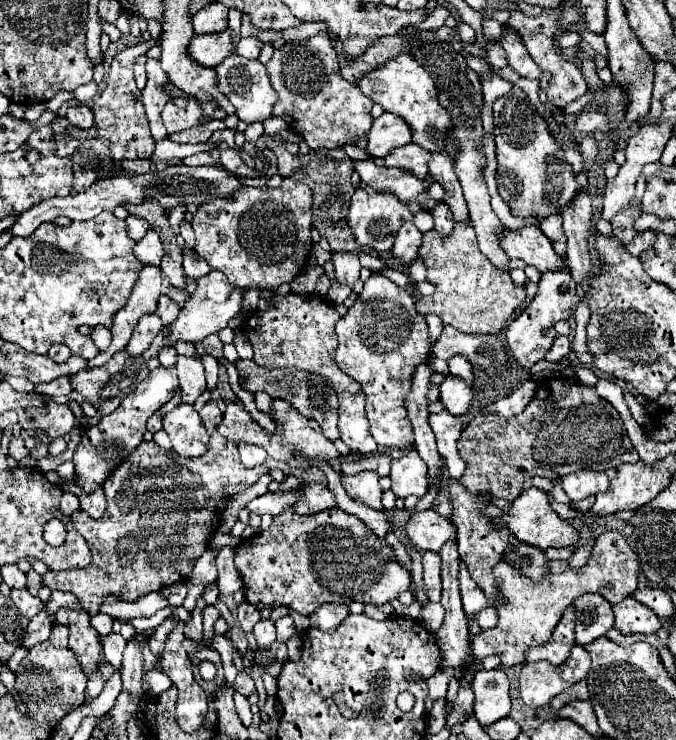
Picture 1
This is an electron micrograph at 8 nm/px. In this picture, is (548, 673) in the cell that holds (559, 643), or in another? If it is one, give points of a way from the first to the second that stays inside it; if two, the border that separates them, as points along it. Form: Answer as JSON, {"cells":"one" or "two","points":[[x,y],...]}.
{"cells":"two","points":[[524,664],[541,661],[546,661],[553,665],[563,664],[568,659],[575,645]]}

